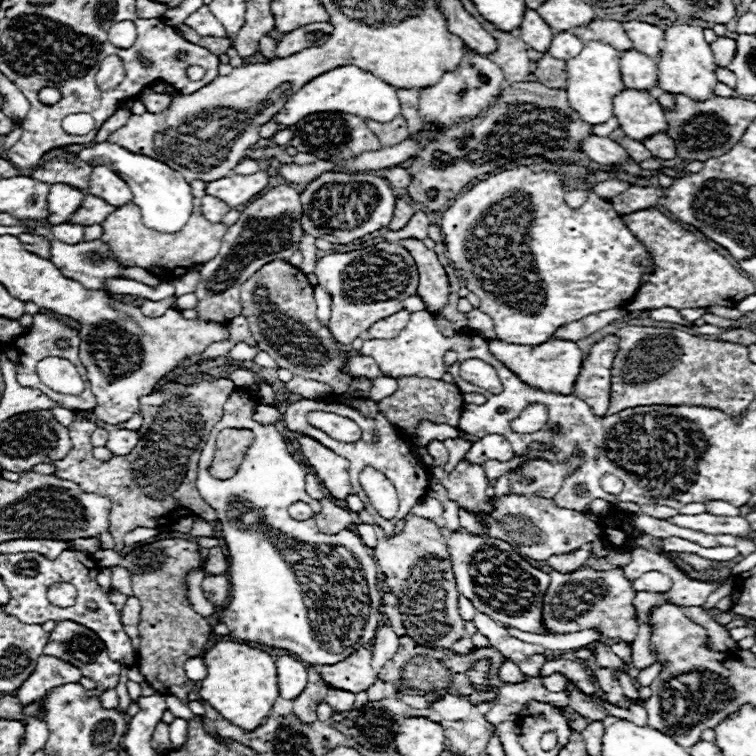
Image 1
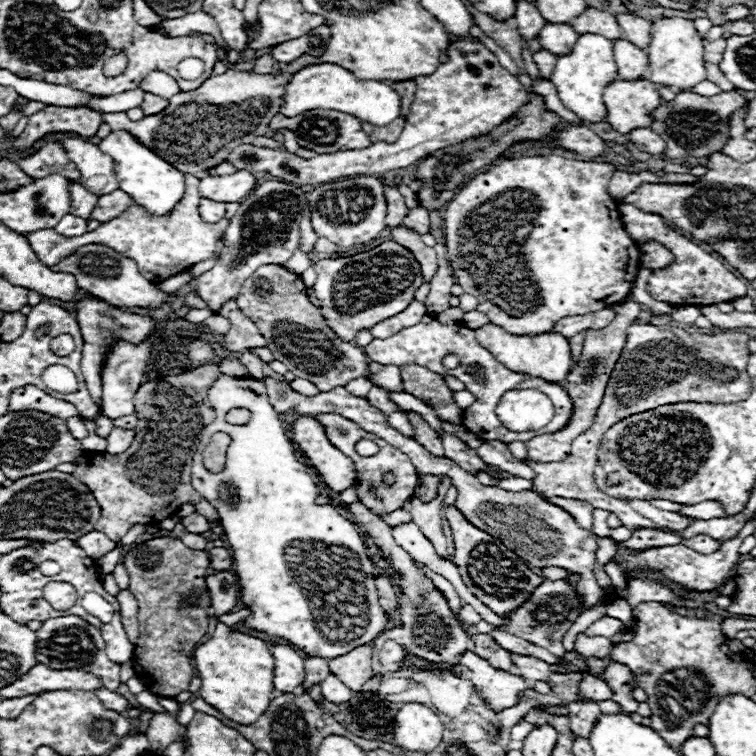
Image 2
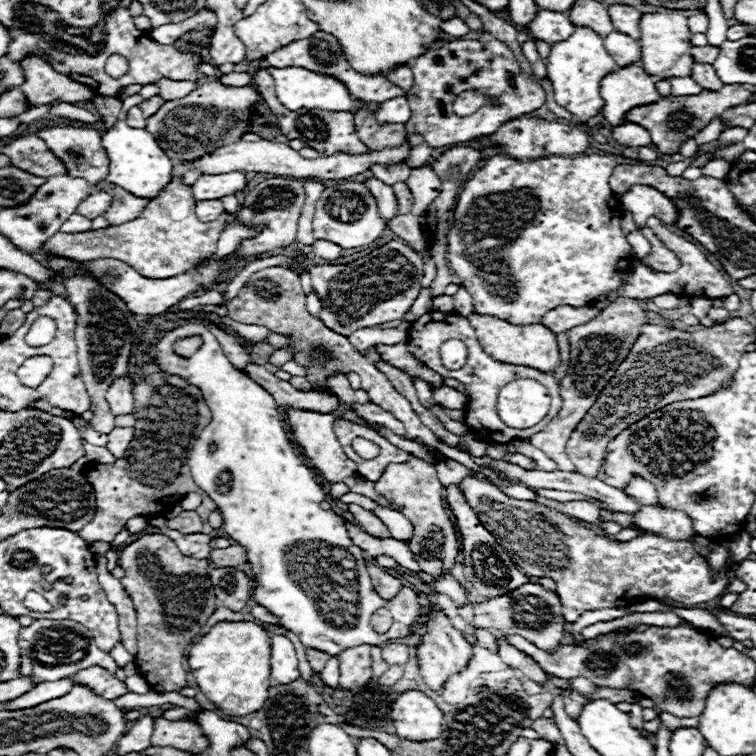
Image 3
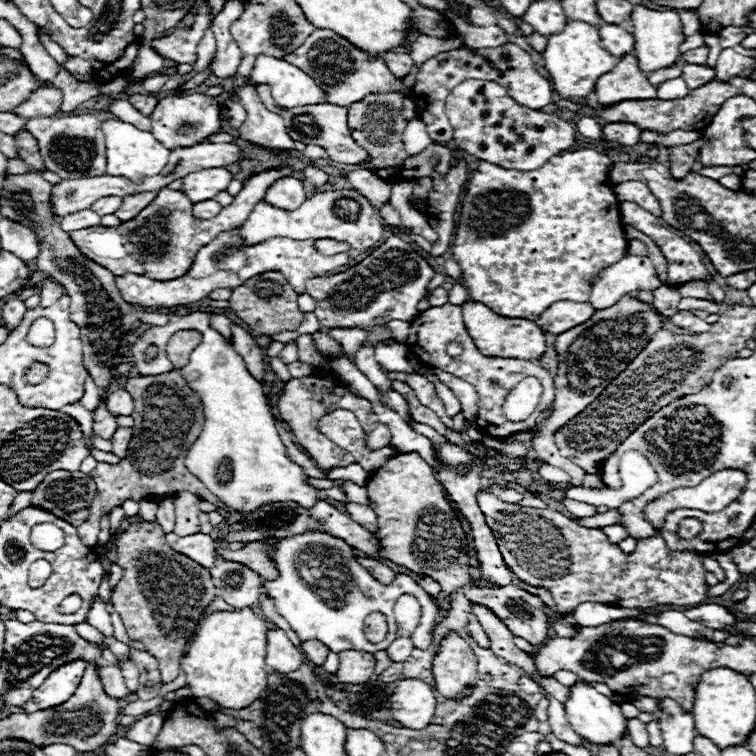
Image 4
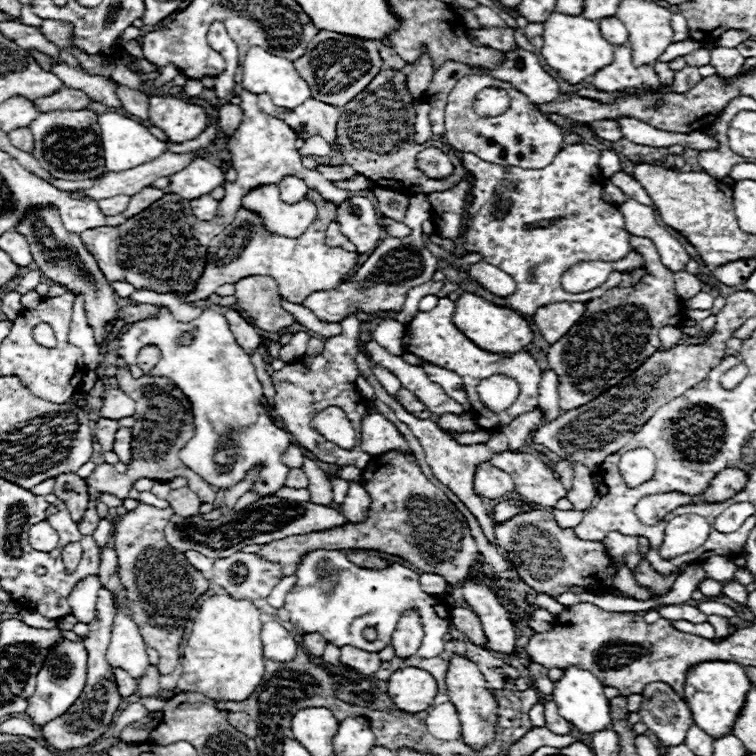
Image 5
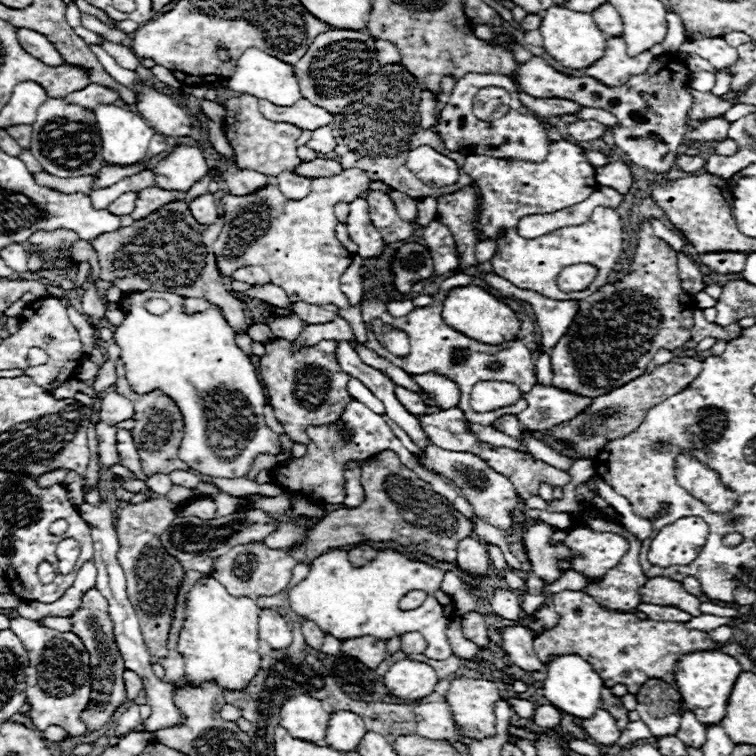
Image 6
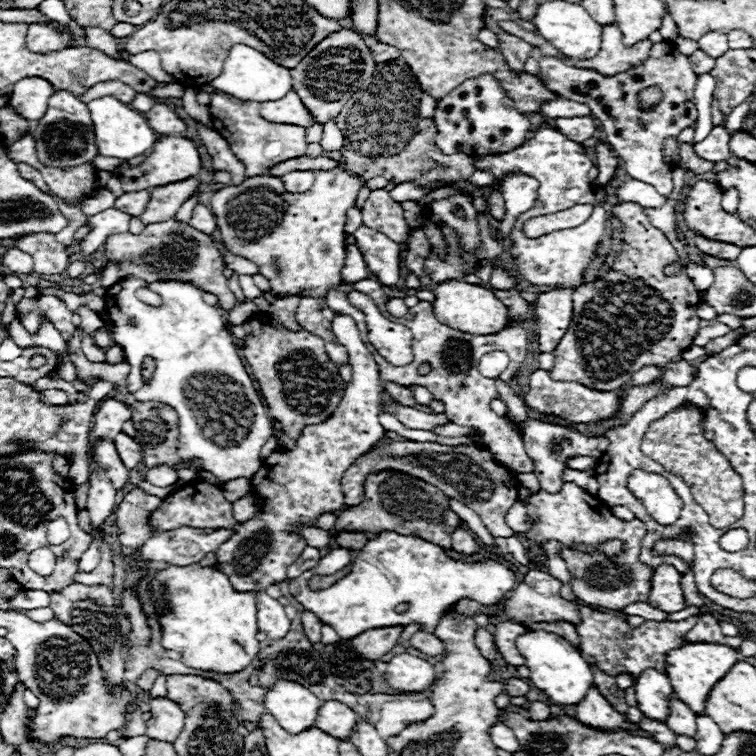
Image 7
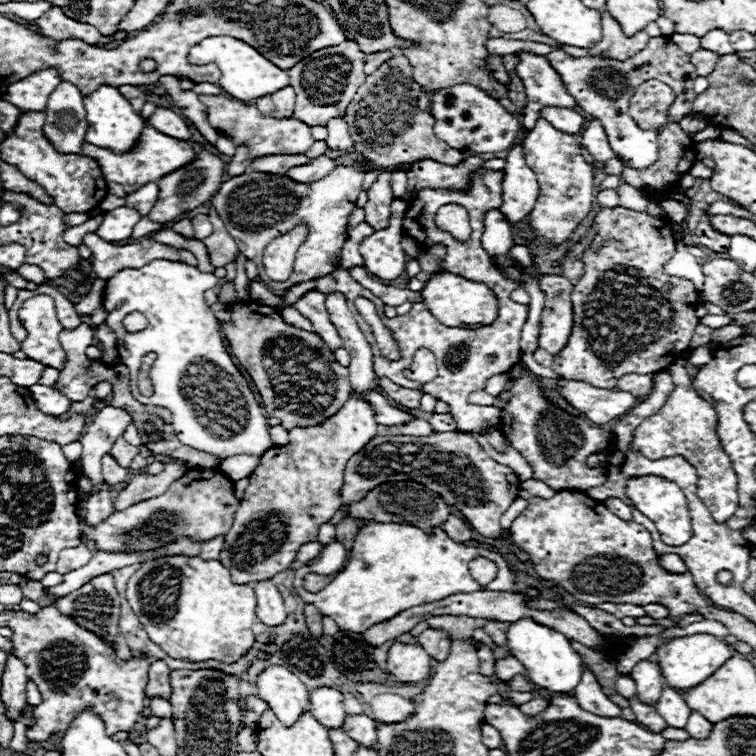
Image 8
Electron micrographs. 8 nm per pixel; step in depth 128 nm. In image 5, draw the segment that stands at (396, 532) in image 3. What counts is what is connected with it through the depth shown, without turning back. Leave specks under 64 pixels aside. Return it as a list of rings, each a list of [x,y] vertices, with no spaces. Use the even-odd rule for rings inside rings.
[[[326,474],[330,484],[332,484],[332,494],[334,494],[334,502],[342,502],[346,498],[346,492],[348,492],[348,482],[338,478],[338,476],[332,476],[332,474]]]

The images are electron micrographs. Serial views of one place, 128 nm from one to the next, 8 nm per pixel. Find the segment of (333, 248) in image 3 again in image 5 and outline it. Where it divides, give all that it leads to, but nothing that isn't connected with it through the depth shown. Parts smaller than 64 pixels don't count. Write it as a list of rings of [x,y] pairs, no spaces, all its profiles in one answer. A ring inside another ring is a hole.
[[[332,222],[326,230],[326,244],[328,246],[338,246],[338,248],[344,248],[344,250],[352,250],[354,244],[340,232],[340,224],[338,222]]]

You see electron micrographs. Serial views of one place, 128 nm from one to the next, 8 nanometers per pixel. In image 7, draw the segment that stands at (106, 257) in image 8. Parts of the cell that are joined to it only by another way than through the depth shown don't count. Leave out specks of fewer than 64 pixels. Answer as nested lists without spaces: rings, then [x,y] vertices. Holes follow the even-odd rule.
[[[108,264],[102,272],[100,272],[100,284],[104,286],[104,288],[110,288],[112,284],[116,284],[116,280],[118,280],[118,264]]]

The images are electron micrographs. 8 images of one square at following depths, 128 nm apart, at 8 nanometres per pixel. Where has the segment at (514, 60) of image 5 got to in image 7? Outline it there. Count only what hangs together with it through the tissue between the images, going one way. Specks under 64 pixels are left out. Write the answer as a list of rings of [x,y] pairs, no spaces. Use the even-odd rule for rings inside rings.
[[[670,42],[652,44],[650,56],[644,64],[630,68],[628,72],[620,72],[616,76],[604,76],[596,70],[568,66],[564,60],[554,56],[540,56],[538,60],[542,68],[544,86],[558,96],[588,104],[594,118],[600,120],[600,128],[606,136],[606,142],[620,158],[624,170],[634,180],[652,184],[664,198],[668,198],[672,192],[672,170],[662,158],[662,142],[668,136],[678,136],[698,118],[694,106],[696,72],[692,70],[688,56],[680,54]],[[652,84],[656,84],[662,90],[664,98],[654,112],[644,114],[638,110],[636,94],[640,88]]]

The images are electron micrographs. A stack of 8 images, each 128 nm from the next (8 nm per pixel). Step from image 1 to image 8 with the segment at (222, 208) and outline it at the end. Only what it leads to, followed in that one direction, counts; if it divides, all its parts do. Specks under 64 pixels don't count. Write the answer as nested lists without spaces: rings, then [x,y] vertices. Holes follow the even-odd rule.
[[[198,214],[192,218],[192,228],[194,228],[194,236],[196,238],[206,238],[212,234],[212,224],[208,220],[206,214]]]

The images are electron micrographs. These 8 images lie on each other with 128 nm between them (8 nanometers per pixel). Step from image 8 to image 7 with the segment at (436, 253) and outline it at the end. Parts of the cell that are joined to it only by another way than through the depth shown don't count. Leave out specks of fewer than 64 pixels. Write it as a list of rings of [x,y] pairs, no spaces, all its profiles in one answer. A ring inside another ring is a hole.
[[[444,226],[442,228],[444,240],[448,242],[448,260],[426,260],[424,272],[430,276],[432,282],[444,282],[444,280],[458,280],[464,276],[462,260],[458,256],[458,238],[456,234]]]

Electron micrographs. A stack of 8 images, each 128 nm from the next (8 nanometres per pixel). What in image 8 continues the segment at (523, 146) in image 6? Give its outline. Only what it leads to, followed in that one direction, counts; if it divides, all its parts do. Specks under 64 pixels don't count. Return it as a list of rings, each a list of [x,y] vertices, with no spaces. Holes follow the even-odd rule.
[[[456,84],[450,88],[442,88],[430,96],[432,106],[430,114],[438,122],[440,140],[444,140],[452,148],[474,148],[476,154],[484,152],[500,152],[512,148],[516,142],[522,126],[520,120],[514,118],[514,114],[506,112],[504,106],[500,106],[494,98],[490,98],[486,92],[472,84]]]

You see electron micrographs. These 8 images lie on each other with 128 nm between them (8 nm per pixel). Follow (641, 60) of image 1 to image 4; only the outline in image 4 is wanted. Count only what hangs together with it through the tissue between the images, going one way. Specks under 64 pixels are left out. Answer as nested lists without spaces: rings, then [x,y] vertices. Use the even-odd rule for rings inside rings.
[[[604,24],[600,28],[600,38],[604,40],[604,48],[608,48],[616,58],[634,52],[634,36],[620,24]]]

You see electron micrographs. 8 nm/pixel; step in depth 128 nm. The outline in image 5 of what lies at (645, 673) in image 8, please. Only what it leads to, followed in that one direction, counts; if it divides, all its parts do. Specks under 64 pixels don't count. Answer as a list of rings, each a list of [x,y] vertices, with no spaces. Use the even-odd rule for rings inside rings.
[[[652,682],[644,688],[638,714],[648,730],[658,736],[662,746],[682,744],[688,726],[692,726],[692,712],[688,704],[664,682]]]

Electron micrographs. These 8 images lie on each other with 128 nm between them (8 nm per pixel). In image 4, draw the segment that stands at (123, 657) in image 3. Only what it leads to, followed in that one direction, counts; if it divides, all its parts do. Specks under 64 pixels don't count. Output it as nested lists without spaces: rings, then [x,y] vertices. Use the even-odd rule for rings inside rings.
[[[100,596],[92,600],[90,612],[88,612],[88,624],[100,630],[104,636],[112,636],[112,624],[110,624],[110,614],[106,612],[106,606]]]

